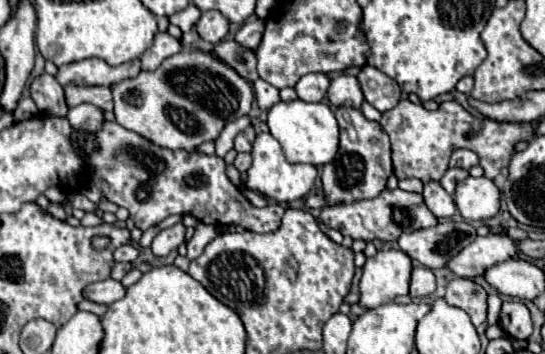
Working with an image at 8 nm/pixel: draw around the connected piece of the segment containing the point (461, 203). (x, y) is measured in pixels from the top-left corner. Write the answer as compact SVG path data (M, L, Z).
M467 176L455 188L455 206L465 220L487 220L499 210L499 188L485 176Z

